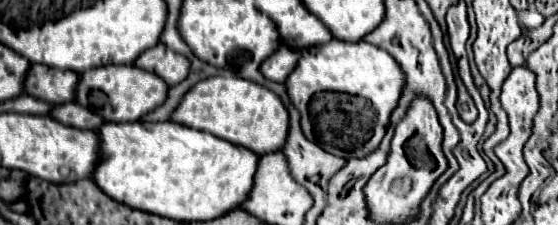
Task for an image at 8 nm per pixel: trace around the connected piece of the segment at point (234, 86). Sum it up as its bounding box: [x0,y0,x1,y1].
[171,74,289,156]

